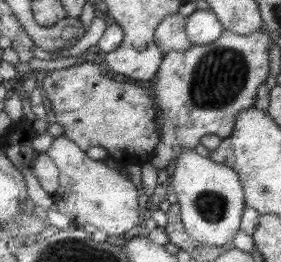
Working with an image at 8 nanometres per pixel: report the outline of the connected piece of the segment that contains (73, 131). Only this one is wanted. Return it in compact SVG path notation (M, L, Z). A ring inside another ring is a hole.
M87 61L54 70L41 79L40 93L49 101L53 121L62 126L61 136L72 140L81 151L102 147L111 163L122 168L149 162L148 155L155 153L160 133L155 127L153 101L136 85L108 79L100 63Z

